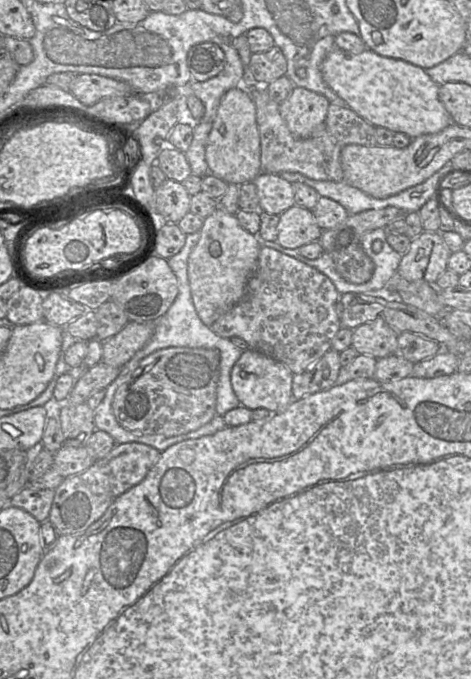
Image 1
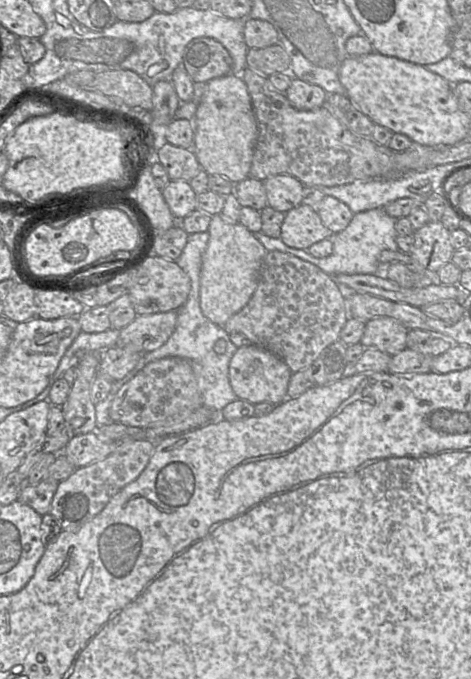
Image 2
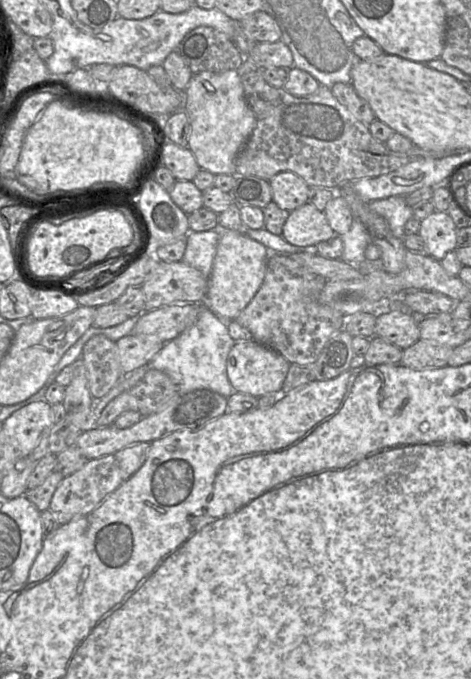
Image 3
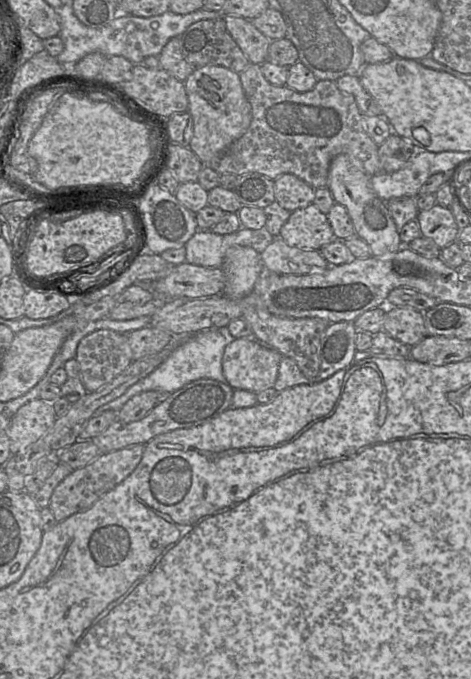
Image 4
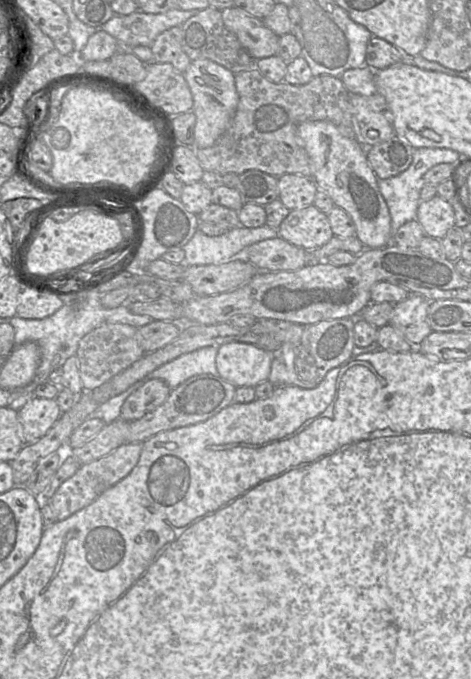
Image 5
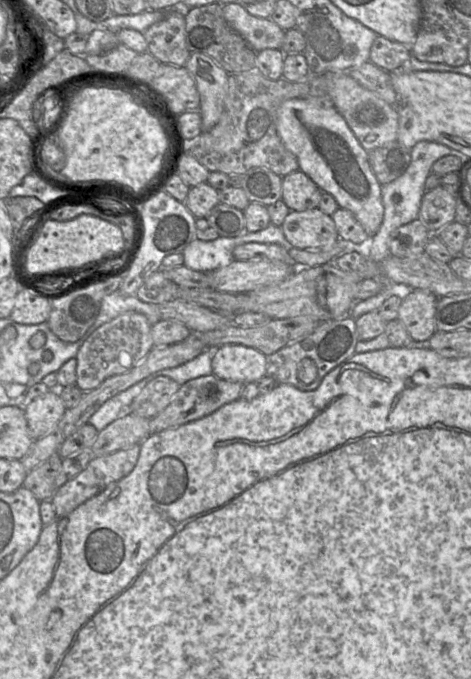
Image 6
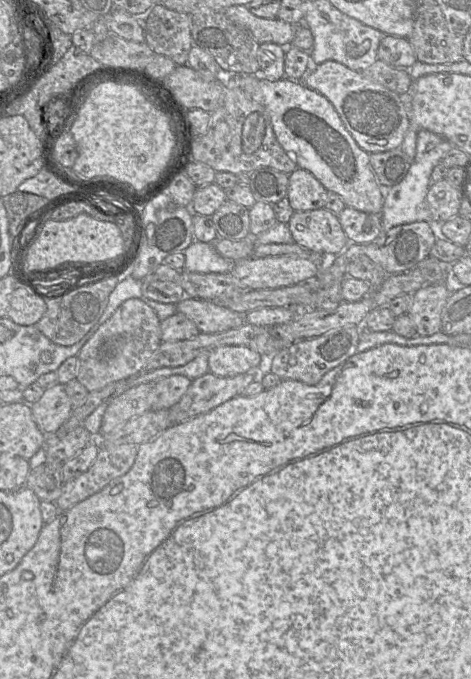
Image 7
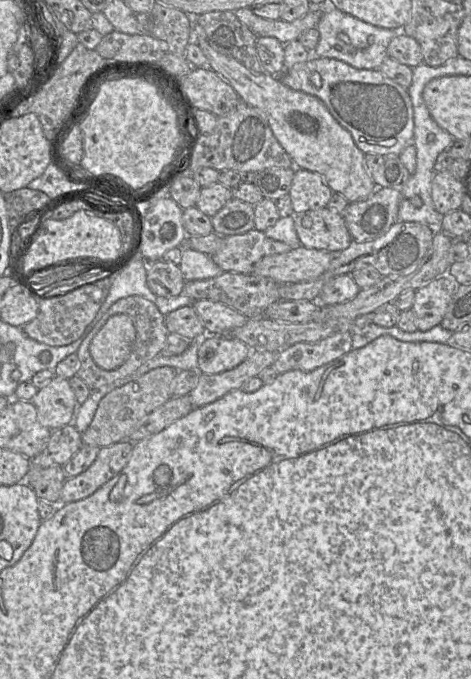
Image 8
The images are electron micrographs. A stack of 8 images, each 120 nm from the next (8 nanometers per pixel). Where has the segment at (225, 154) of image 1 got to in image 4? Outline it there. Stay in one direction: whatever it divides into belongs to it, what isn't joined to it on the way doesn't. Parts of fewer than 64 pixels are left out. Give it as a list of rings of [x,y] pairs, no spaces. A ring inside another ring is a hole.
[[[206,65],[195,69],[184,81],[188,97],[188,110],[193,120],[193,136],[189,148],[203,165],[220,156],[231,144],[248,130],[251,106],[247,101],[239,74],[217,65]]]

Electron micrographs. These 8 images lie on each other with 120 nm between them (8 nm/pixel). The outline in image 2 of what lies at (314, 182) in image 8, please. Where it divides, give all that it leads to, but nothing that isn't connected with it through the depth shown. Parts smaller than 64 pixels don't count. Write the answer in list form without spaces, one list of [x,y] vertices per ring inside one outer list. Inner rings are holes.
[[[276,175],[263,181],[268,206],[283,213],[302,204],[304,185],[290,175]]]

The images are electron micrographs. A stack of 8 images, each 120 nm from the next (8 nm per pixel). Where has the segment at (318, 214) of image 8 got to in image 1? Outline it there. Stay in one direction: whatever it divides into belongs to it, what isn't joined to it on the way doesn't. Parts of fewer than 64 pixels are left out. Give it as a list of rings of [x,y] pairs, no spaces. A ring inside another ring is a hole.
[[[293,205],[280,215],[277,243],[284,248],[298,249],[319,241],[322,232],[311,210]]]

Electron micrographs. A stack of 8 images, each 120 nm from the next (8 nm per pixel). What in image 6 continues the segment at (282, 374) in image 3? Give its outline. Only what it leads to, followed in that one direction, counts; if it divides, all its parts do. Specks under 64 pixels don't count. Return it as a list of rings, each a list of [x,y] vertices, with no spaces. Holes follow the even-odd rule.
[[[223,345],[212,351],[212,375],[241,383],[257,383],[266,376],[267,357],[243,345]]]

